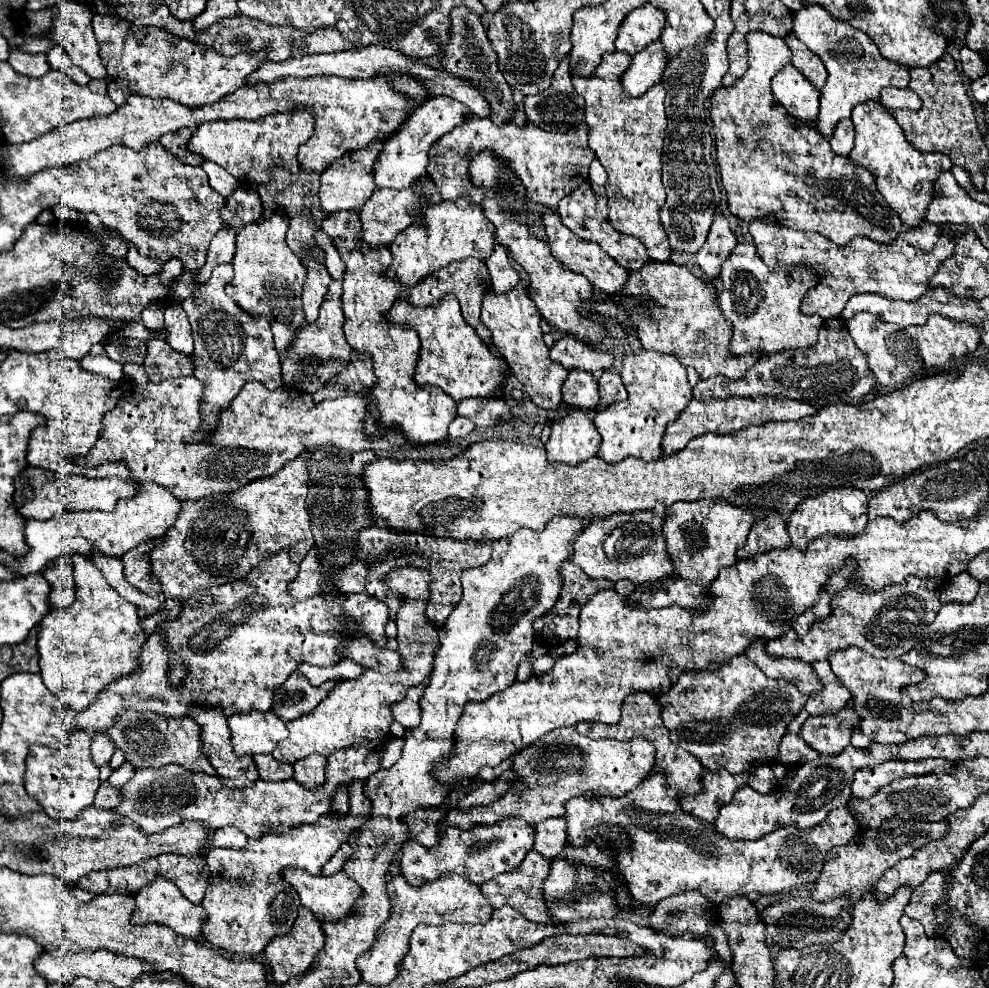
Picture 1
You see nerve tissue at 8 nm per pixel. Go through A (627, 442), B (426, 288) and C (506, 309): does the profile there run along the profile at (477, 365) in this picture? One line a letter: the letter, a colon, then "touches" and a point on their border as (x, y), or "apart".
A: apart
B: touches (440, 302)
C: touches (507, 365)

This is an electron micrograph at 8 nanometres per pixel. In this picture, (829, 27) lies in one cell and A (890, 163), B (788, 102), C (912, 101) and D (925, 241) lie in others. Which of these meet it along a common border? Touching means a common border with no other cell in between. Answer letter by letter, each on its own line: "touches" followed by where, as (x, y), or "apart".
A: touches (862, 102)
B: touches (819, 105)
C: touches (890, 85)
D: touches (821, 134)

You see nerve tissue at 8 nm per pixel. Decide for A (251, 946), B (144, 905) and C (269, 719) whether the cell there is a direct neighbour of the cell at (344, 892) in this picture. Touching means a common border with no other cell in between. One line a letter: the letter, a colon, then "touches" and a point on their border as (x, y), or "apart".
A: touches (292, 885)
B: apart
C: apart

